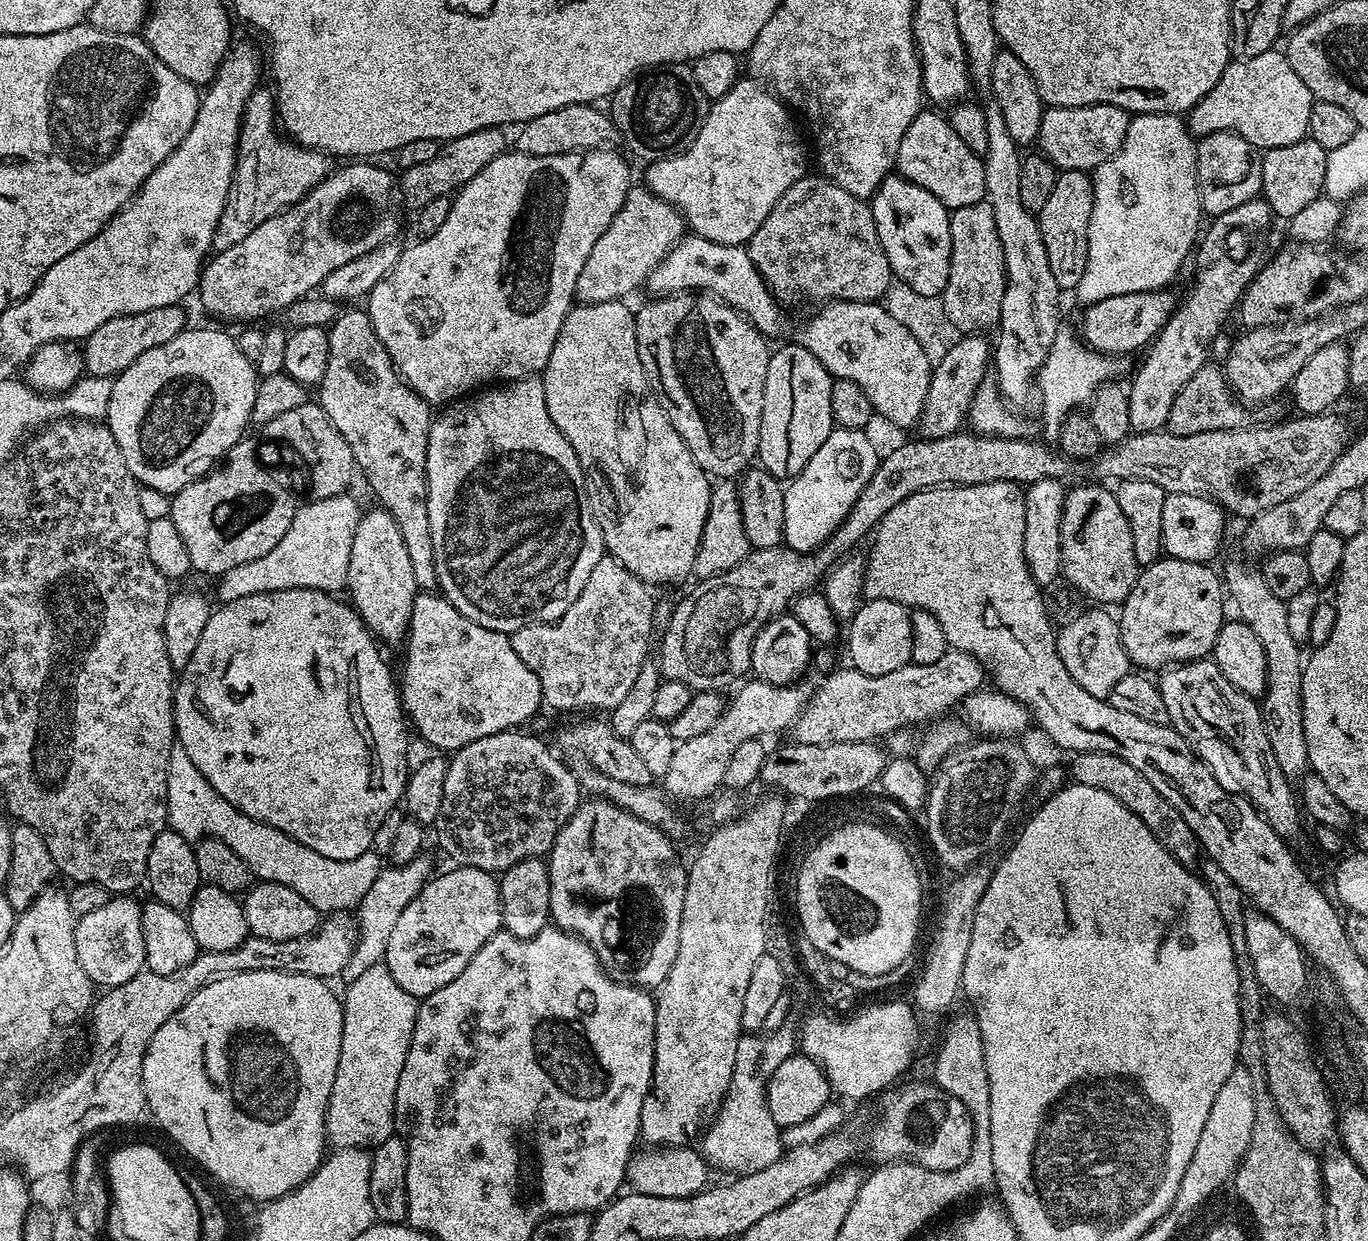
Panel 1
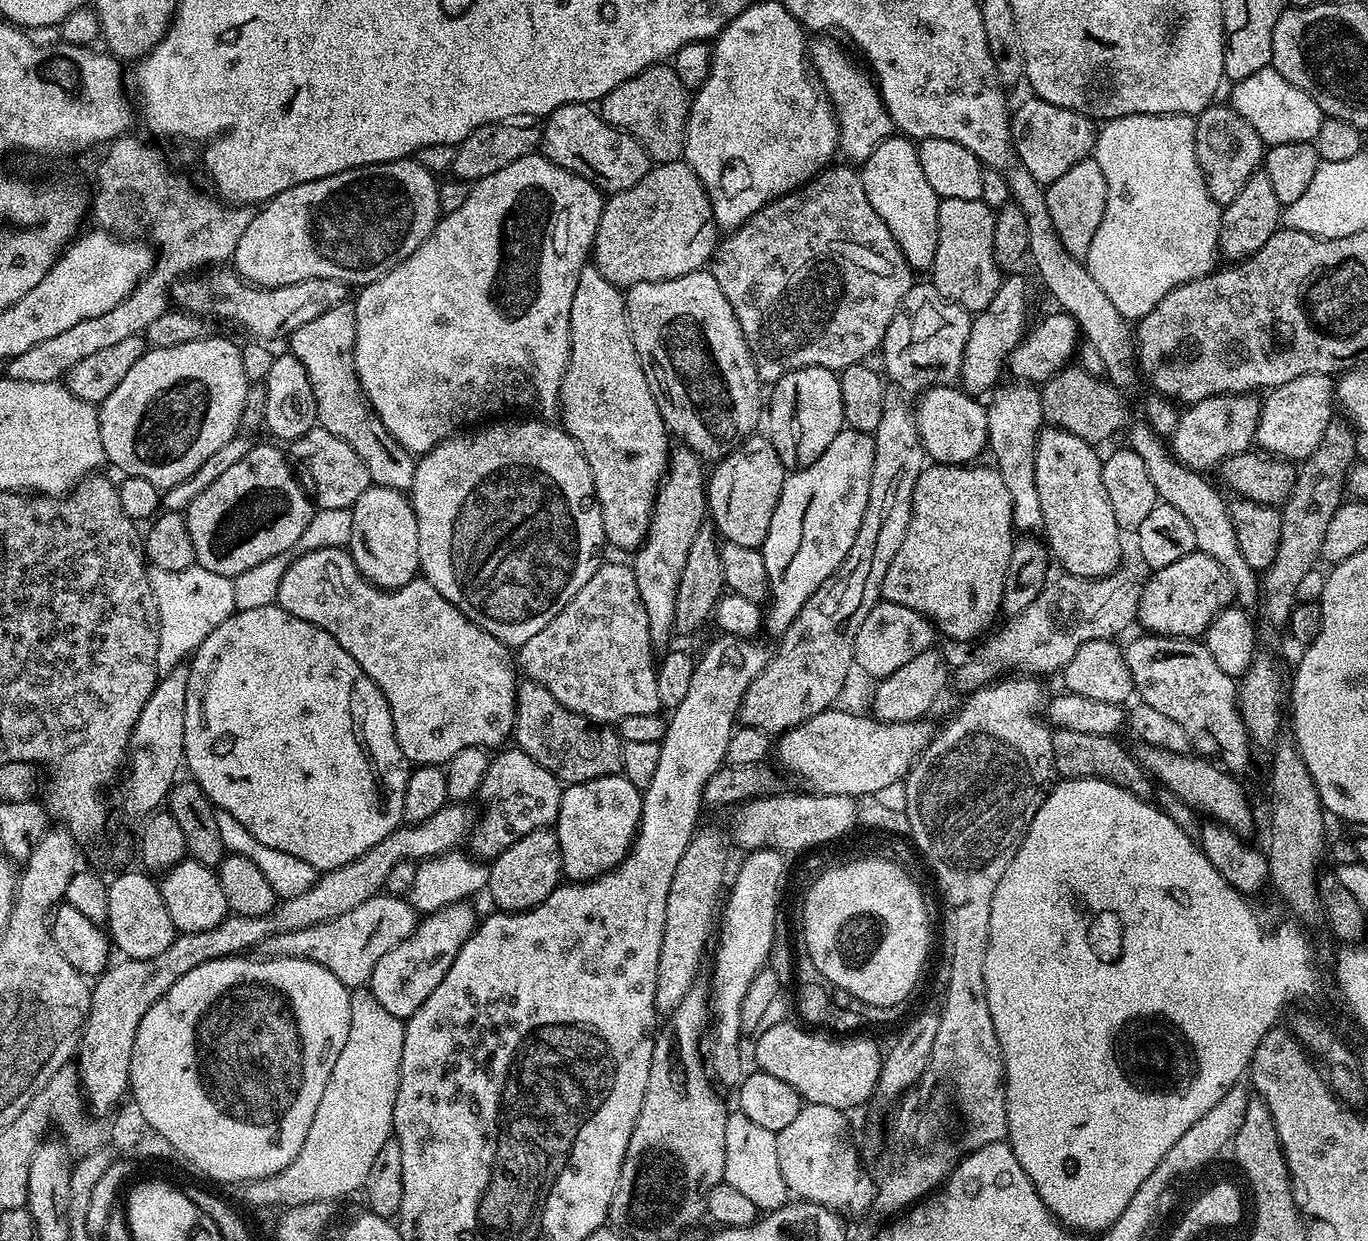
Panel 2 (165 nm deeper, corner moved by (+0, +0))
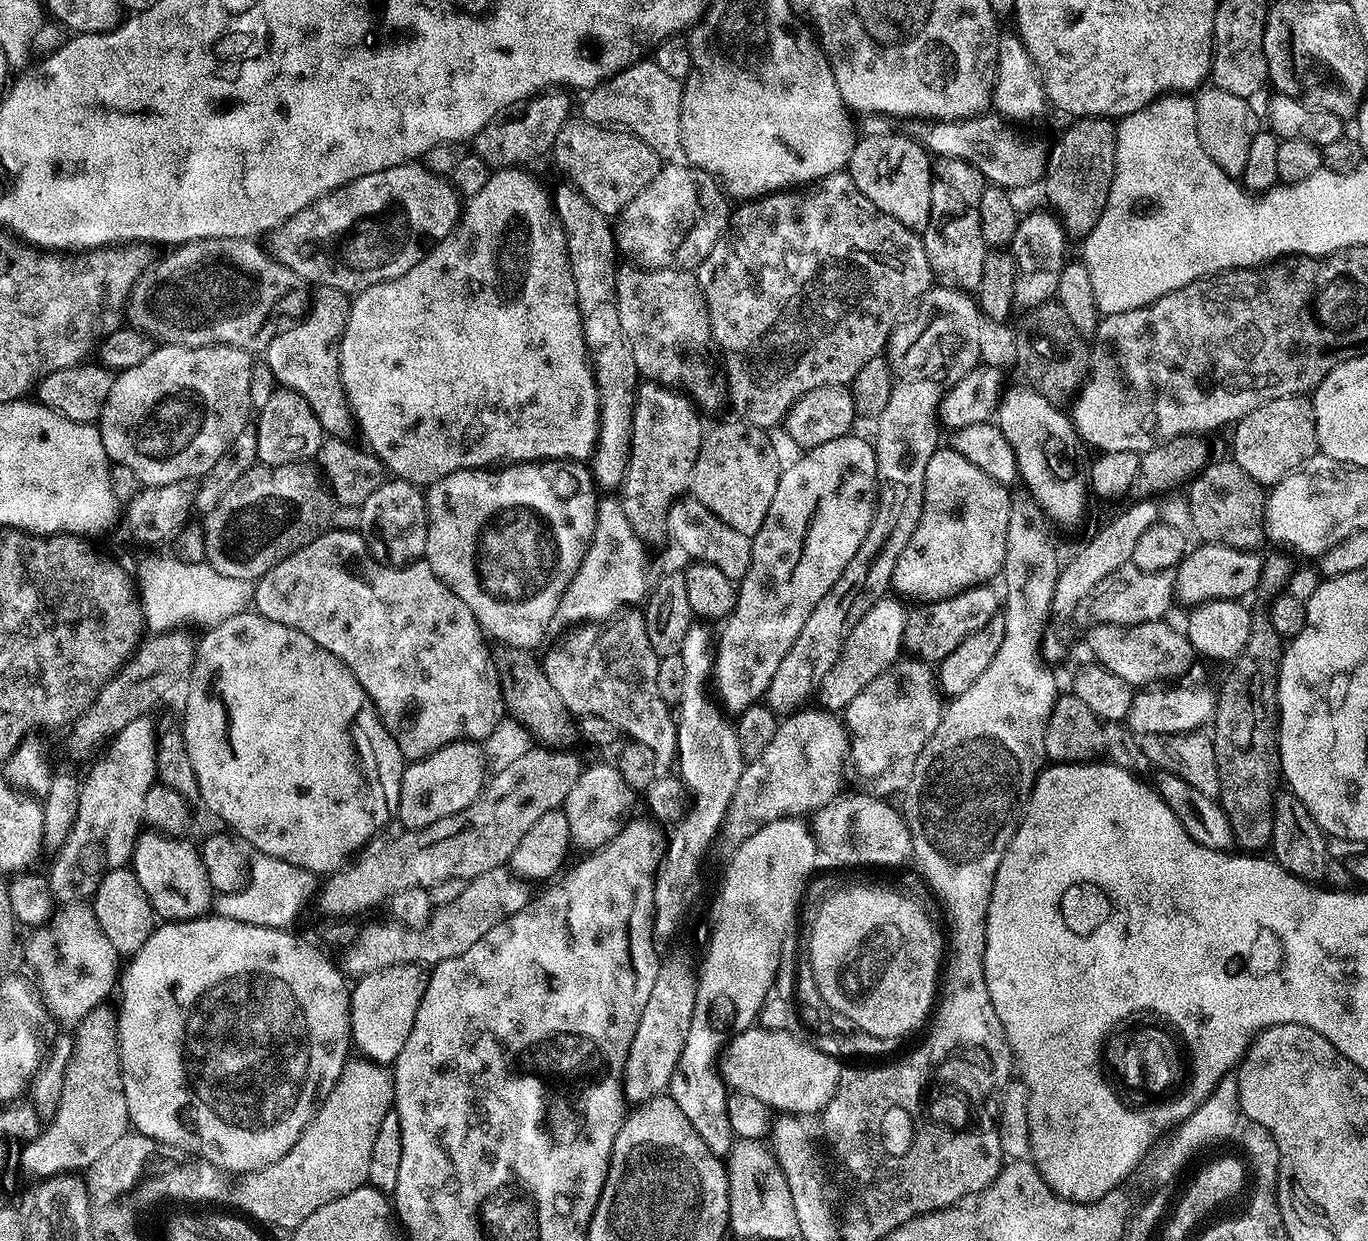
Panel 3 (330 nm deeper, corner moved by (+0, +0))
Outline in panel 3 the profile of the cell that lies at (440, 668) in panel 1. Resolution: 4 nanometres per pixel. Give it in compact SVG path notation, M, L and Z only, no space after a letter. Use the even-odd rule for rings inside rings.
M321 531L320 535L315 536L309 544L302 546L282 562L278 562L278 566L274 566L265 576L255 581L254 608L260 615L270 618L270 622L282 622L294 630L302 630L306 638L314 638L314 642L318 642L322 650L330 650L330 654L334 654L351 670L354 678L362 686L362 690L366 690L366 694L371 698L372 705L376 707L376 713L386 726L390 738L398 742L398 750L402 750L405 761L426 758L442 746L455 744L457 740L483 742L500 725L500 721L505 719L506 709L500 693L496 667L492 661L490 644L487 644L489 641L486 639L486 633L476 621L476 616L470 610L470 606L466 606L466 602L462 602L462 598L458 598L454 590L450 590L437 578L427 562L413 562L403 566L379 564L374 557L369 556L367 548L364 547L364 537L359 531Z

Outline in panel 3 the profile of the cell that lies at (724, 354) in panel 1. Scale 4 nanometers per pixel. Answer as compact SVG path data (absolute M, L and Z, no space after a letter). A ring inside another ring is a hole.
M621 263L616 270L616 306L634 366L645 381L676 386L681 380L687 395L701 409L716 408L720 400L722 404L718 368L712 365L714 348L708 311L695 271Z

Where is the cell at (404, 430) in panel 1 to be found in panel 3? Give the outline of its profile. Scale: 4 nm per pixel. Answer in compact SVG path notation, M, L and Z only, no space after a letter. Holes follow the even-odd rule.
M317 287L304 315L291 328L278 333L266 349L266 362L277 385L297 392L310 402L310 410L314 410L325 433L332 438L347 437L348 424L350 428L350 412L340 386L340 339L348 321L349 307L349 293Z

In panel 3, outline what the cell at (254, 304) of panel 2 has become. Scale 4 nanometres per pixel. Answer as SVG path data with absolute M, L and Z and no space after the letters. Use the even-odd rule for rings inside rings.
M208 238L193 240L191 244L182 244L169 251L172 253L165 260L157 264L155 261L136 280L126 305L127 323L164 344L184 344L187 348L225 344L249 354L263 353L278 333L291 328L304 315L310 304L310 292L307 287L295 288L288 284L288 268L256 244L259 243L255 239Z

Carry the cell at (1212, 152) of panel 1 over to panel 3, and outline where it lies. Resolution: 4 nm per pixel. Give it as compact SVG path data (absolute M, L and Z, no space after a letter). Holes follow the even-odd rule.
M1215 86L1205 87L1195 97L1195 102L1196 129L1198 130L1198 142L1202 142L1202 150L1210 154L1212 161L1226 175L1233 178L1243 177L1246 170L1246 154L1258 130L1256 112L1251 108L1251 103L1238 98L1238 94L1229 94L1228 91Z

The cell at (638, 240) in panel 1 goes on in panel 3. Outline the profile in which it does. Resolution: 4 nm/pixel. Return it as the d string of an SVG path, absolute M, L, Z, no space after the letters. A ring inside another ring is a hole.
M668 162L661 167L658 174L654 174L654 178L646 185L635 198L628 203L623 210L620 211L618 219L614 224L614 235L616 237L616 247L621 253L624 252L629 261L635 262L637 265L645 268L682 268L685 270L695 270L699 268L700 263L706 258L706 254L710 254L710 250L714 250L714 246L719 242L721 236L724 235L724 229L728 226L728 217L730 215L729 197L726 195L723 188L720 187L720 182L708 172L703 172L700 168L693 168L687 163L679 162L680 164L672 164L676 162Z

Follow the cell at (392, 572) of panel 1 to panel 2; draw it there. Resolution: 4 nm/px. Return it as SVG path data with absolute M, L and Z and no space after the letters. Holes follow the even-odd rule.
M367 488L350 509L350 538L346 545L356 568L374 586L395 590L417 579L420 572L418 522L411 499L393 488Z

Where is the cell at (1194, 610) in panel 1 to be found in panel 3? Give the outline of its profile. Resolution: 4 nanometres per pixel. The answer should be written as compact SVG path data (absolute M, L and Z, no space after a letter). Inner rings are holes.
M1204 542L1185 555L1174 580L1174 596L1187 606L1205 604L1211 600L1244 600L1259 589L1264 560L1261 553L1247 548L1231 548L1225 544Z

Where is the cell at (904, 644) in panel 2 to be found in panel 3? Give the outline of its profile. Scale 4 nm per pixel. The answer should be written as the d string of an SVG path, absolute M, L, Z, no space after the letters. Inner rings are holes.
M977 586L967 588L957 596L951 596L945 600L933 600L919 605L917 612L909 611L908 621L905 622L905 632L903 640L903 651L909 657L923 660L926 664L939 665L941 660L945 660L962 642L974 634L986 622L990 622L1002 608L1002 596L996 592L992 586Z

